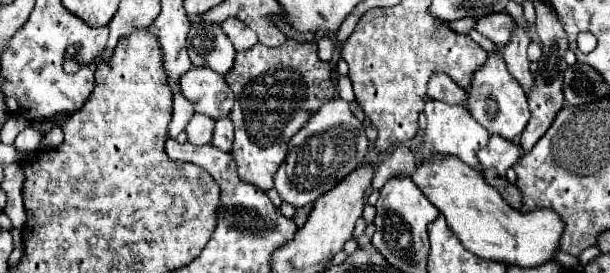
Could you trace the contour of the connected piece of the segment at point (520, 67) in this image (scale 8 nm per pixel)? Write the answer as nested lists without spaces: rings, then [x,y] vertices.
[[[515,21],[513,37],[511,37],[511,41],[501,49],[509,73],[521,83],[521,87],[525,89],[525,93],[529,93],[531,87],[533,87],[533,75],[529,73],[529,59],[527,59],[527,47],[529,47],[529,43],[531,43],[529,31],[523,29],[523,27]]]

